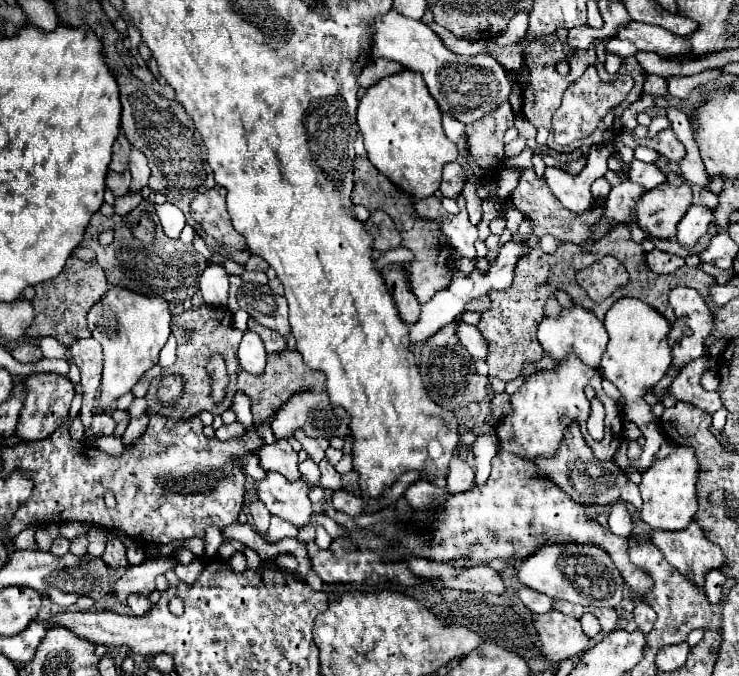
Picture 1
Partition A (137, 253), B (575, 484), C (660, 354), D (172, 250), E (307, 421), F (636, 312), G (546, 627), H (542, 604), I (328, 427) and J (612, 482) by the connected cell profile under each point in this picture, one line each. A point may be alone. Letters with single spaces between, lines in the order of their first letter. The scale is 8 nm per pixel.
A D
B J
C F
E I
G
H

